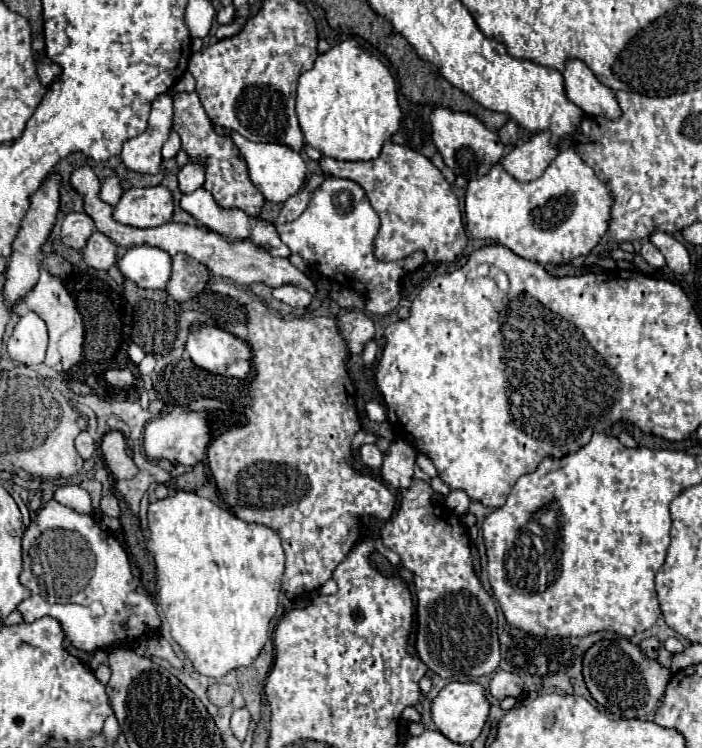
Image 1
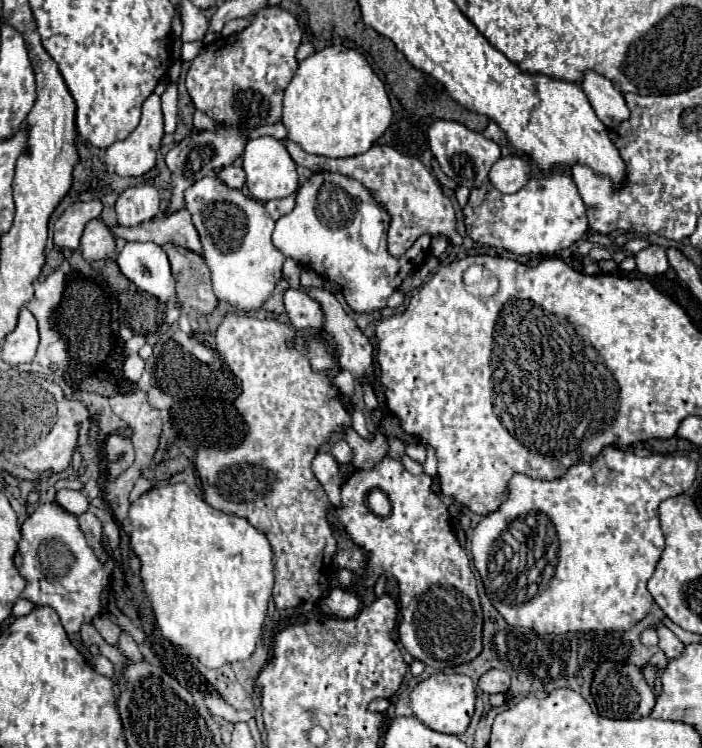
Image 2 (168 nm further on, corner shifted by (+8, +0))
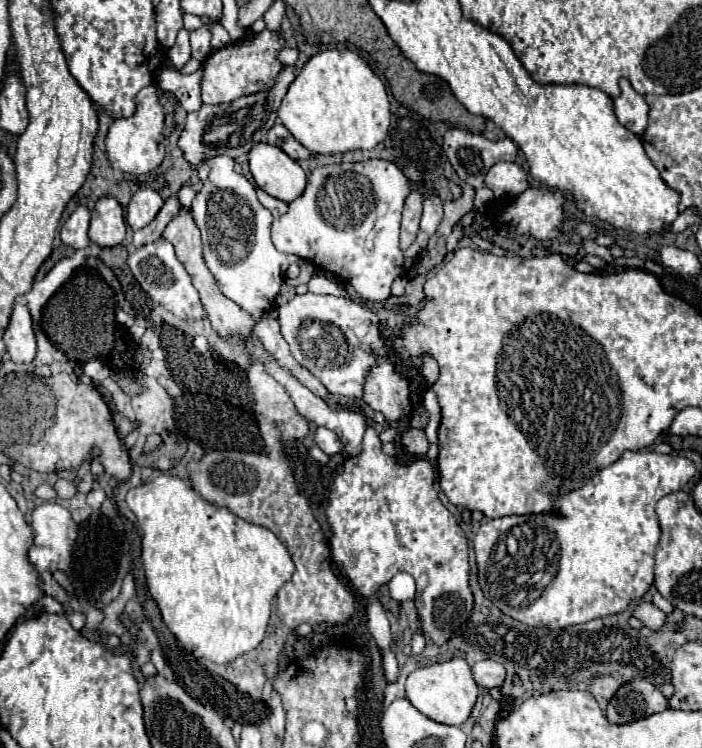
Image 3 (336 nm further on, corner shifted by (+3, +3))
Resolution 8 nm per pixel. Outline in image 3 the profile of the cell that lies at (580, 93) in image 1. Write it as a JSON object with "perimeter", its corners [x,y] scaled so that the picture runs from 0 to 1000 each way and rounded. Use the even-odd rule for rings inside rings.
{"perimeter":[[[883,106],[883,127],[872,130],[877,159],[900,178],[915,180],[923,162],[923,140],[915,127],[909,127],[892,106]]]}

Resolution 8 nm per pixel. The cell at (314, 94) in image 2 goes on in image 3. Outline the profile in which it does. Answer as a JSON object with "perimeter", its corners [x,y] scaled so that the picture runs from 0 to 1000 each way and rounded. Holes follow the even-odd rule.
{"perimeter":[[[467,66],[450,71],[413,111],[407,130],[396,146],[402,167],[442,202],[467,207],[467,205],[493,205],[507,199],[533,199],[553,180],[556,170],[556,132],[544,106],[524,90],[521,79],[501,66]]]}

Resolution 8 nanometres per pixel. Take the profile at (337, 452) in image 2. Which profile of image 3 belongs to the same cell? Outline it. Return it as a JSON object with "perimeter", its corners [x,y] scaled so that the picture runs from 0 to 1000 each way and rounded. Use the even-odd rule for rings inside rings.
{"perimeter":[[[453,571],[450,576],[447,576],[447,590],[450,590],[450,595],[462,603],[462,606],[467,606],[467,608],[479,608],[479,606],[487,606],[487,590],[481,587],[481,582],[476,582],[476,576],[470,576],[470,574],[462,574],[462,571]]]}

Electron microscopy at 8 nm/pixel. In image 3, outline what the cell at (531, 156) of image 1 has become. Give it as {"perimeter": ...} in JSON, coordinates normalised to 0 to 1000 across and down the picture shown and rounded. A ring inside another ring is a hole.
{"perimeter":[[[712,215],[695,229],[692,247],[707,263],[732,263],[752,253],[752,231],[738,218]]]}

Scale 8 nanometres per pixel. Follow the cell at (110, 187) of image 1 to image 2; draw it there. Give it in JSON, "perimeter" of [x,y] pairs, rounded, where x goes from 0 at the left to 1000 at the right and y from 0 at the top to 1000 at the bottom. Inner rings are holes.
{"perimeter":[[[132,267],[132,270],[107,270],[101,273],[78,297],[78,316],[75,324],[84,332],[95,332],[95,334],[110,334],[113,332],[113,321],[118,313],[118,305],[127,294],[141,291],[144,286],[144,270]]]}

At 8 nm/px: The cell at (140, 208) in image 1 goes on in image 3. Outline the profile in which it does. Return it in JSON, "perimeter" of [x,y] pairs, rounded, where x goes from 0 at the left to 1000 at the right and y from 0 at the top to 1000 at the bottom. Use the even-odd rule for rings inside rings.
{"perimeter":[[[199,253],[188,261],[182,279],[179,279],[179,295],[182,301],[197,309],[202,303],[208,303],[222,285],[228,282],[228,277],[234,274],[231,263],[219,255],[219,253]]]}

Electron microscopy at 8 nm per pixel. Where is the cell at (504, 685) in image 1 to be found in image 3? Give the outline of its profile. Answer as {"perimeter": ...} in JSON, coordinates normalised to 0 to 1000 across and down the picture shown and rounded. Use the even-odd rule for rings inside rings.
{"perimeter":[[[704,881],[675,886],[672,900],[675,900],[675,910],[689,921],[712,918],[718,913],[718,908],[721,908],[718,892],[712,886],[704,886]]]}

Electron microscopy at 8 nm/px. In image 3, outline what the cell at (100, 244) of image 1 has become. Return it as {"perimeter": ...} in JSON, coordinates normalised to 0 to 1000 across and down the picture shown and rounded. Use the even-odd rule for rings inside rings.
{"perimeter":[[[148,263],[137,271],[137,279],[131,285],[128,309],[125,317],[140,330],[162,330],[171,328],[179,314],[179,298],[177,298],[177,282],[171,271],[160,263]]]}

